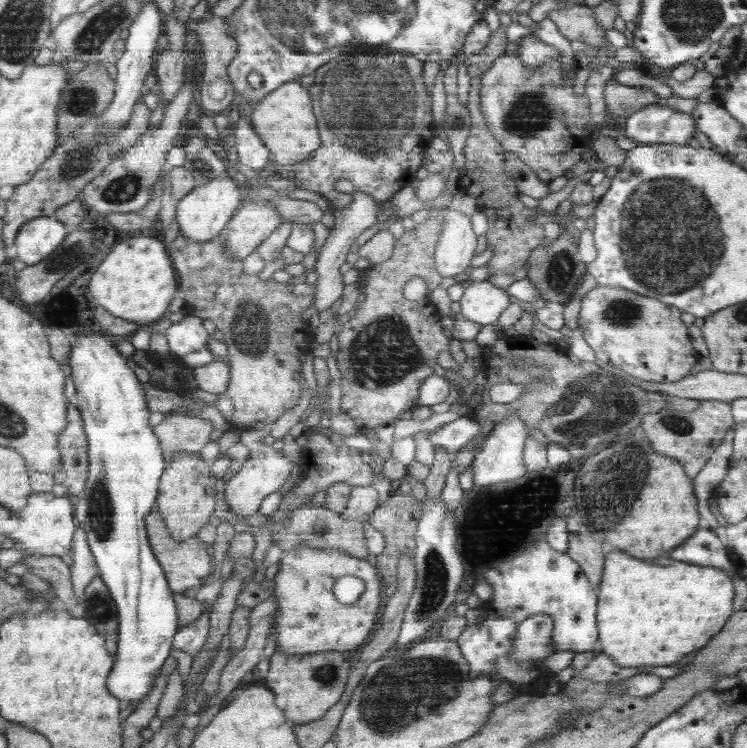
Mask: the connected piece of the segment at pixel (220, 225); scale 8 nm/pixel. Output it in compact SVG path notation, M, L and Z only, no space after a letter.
M215 178L208 184L195 186L184 198L178 201L176 222L178 222L179 234L194 242L212 240L224 230L226 222L234 216L234 210L240 204L238 198L240 198L238 186L230 178Z

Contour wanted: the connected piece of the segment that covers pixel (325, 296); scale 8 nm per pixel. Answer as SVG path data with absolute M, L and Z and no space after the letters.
M353 191L353 199L350 204L347 204L342 210L334 210L335 216L334 226L330 229L330 235L326 238L324 245L320 249L320 254L315 265L315 271L318 273L318 279L316 282L315 296L315 308L318 309L321 316L328 315L332 310L330 306L340 301L342 296L342 290L344 290L344 282L342 282L342 276L338 272L338 268L344 264L344 258L350 250L350 246L354 244L354 240L364 232L367 228L373 226L378 222L378 209L380 206L392 203L391 200L377 200L374 197L360 191Z

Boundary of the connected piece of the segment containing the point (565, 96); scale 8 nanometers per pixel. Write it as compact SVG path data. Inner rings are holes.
M515 50L512 54L502 54L481 77L479 104L489 131L496 134L502 149L512 152L547 185L580 162L580 150L588 144L584 126L590 122L592 115L589 97L574 94L578 64L572 64L565 74L562 68L564 58L560 54L558 59L530 71L521 60L521 54Z

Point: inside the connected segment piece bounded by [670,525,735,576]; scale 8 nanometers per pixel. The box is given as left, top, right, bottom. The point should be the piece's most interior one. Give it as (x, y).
(708, 549)

